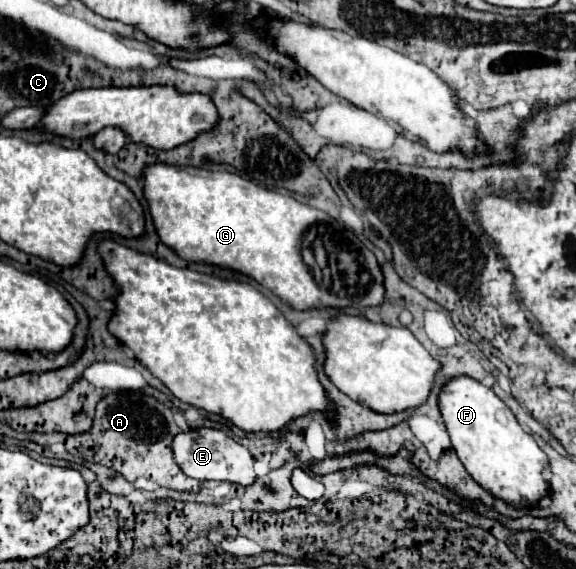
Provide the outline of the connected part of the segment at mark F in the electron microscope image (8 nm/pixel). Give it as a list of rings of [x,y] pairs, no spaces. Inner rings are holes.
[[[470,376],[450,378],[438,394],[438,408],[454,452],[480,486],[518,508],[526,508],[548,496],[548,482],[542,478],[542,468],[548,466],[546,454],[538,448],[532,434],[520,428],[510,408],[492,388]]]

